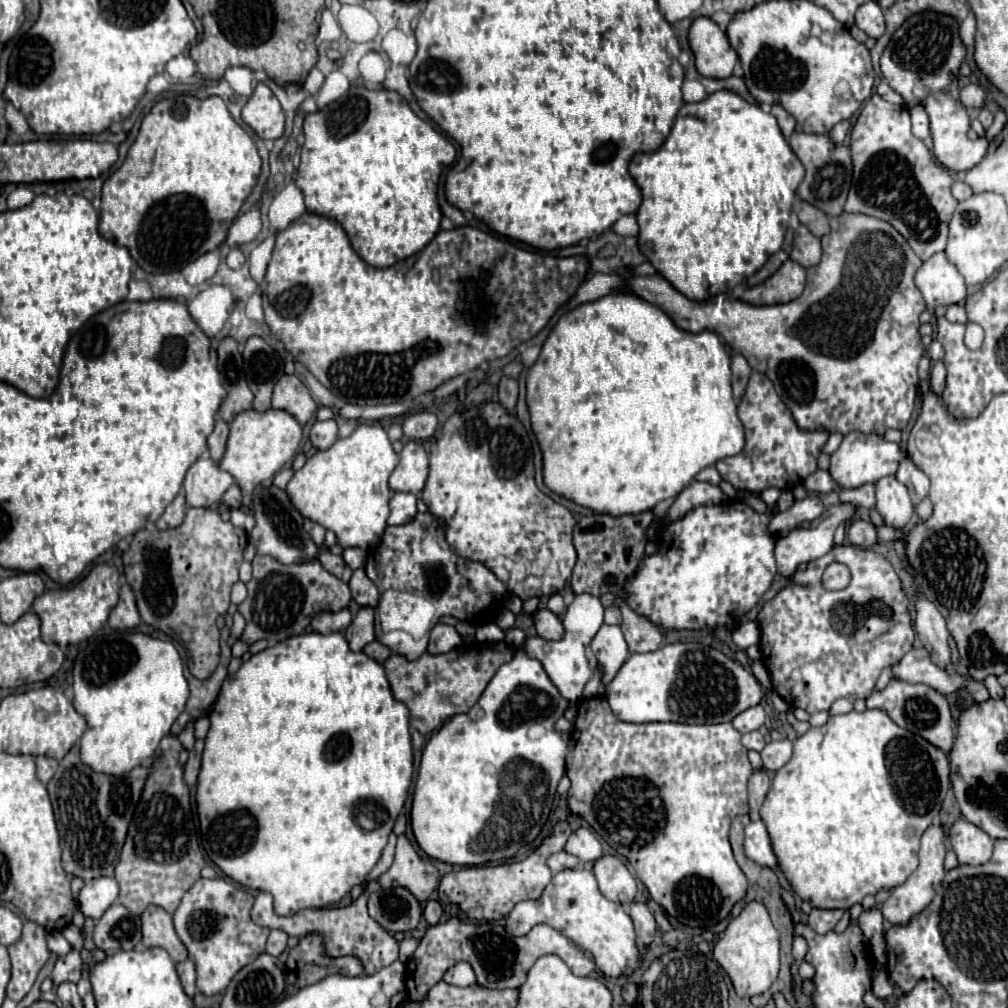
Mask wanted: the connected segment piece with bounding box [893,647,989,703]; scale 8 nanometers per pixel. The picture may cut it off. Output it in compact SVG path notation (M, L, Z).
M923 647L911 649L907 655L901 657L901 661L893 665L893 679L905 681L905 683L925 683L943 695L965 689L975 697L977 703L983 703L989 699L989 691L983 683L965 679L959 673L949 675L945 669L935 667L929 659L929 653Z

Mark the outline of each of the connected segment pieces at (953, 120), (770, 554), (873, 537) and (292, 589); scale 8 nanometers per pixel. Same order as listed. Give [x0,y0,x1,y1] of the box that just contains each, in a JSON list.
[[881,11,989,171],[625,501,779,629],[849,521,877,547],[239,555,351,645]]

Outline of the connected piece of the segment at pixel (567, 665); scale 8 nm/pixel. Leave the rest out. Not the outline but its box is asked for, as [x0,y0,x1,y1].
[523,593,603,703]

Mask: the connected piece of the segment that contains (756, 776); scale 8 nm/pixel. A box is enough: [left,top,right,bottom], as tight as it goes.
[749,771,771,821]

